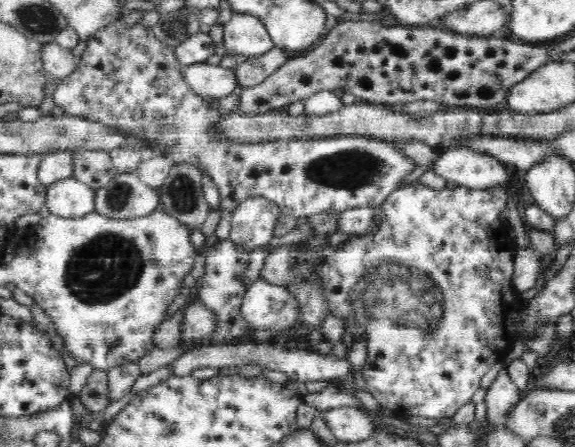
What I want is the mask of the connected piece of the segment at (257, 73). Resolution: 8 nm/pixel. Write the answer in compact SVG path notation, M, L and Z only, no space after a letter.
M280 47L266 51L266 55L258 55L245 59L242 64L234 69L236 82L241 89L249 88L262 83L276 69L288 61L289 56Z

